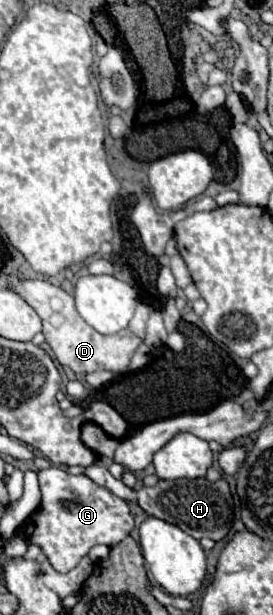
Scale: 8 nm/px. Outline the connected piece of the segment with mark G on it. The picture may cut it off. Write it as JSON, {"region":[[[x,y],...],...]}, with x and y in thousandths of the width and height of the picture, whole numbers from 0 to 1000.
{"region":[[[187,758],[172,764],[143,767],[143,787],[150,787],[150,803],[158,803],[150,823],[84,849],[77,868],[99,885],[128,885],[158,894],[158,901],[179,907],[187,920],[209,930],[253,930],[260,924],[275,924],[289,917],[289,911],[304,904],[319,904],[348,885],[392,885],[392,888],[429,885],[487,862],[487,839],[473,833],[465,816],[443,813],[436,807],[421,807],[407,797],[355,790],[304,771],[260,774],[238,764]]]}

